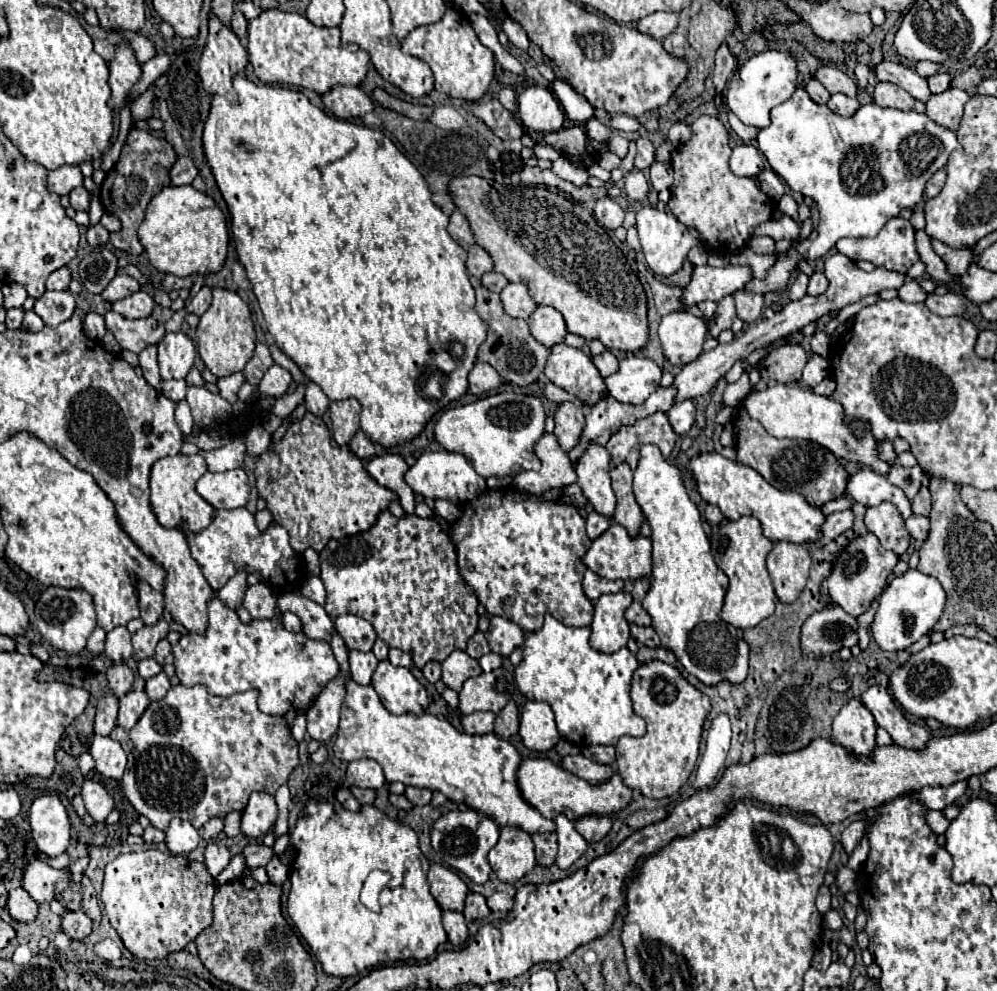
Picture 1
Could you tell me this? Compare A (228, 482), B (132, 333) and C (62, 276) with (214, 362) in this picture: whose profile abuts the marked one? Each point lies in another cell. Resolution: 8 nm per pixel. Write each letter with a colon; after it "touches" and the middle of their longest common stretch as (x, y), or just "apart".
A: apart
B: apart
C: apart

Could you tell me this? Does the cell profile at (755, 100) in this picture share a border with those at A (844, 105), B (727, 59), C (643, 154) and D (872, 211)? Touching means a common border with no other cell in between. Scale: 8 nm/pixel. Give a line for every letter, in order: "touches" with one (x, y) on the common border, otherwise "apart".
A: apart
B: touches (730, 79)
C: apart
D: touches (776, 106)

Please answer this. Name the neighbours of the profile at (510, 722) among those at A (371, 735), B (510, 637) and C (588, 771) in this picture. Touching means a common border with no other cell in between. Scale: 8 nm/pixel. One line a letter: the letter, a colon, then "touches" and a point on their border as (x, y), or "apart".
A: touches (500, 736)
B: apart
C: apart

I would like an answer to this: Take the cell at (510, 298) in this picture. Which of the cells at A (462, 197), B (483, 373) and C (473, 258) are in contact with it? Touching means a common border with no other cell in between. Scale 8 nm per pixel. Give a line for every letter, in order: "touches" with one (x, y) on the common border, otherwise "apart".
A: touches (527, 289)
B: apart
C: apart

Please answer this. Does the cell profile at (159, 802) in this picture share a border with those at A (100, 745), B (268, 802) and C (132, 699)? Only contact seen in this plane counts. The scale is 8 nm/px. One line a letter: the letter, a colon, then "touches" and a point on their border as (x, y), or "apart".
A: touches (124, 767)
B: touches (252, 793)
C: touches (140, 716)

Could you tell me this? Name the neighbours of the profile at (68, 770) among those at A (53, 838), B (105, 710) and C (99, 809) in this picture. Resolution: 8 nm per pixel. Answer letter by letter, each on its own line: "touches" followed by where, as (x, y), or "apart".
A: touches (50, 792)
B: apart
C: touches (82, 785)

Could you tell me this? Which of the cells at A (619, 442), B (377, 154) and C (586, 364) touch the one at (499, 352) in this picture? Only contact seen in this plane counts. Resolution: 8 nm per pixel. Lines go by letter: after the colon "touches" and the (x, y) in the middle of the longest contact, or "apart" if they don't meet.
A: apart
B: touches (479, 315)
C: touches (546, 362)

